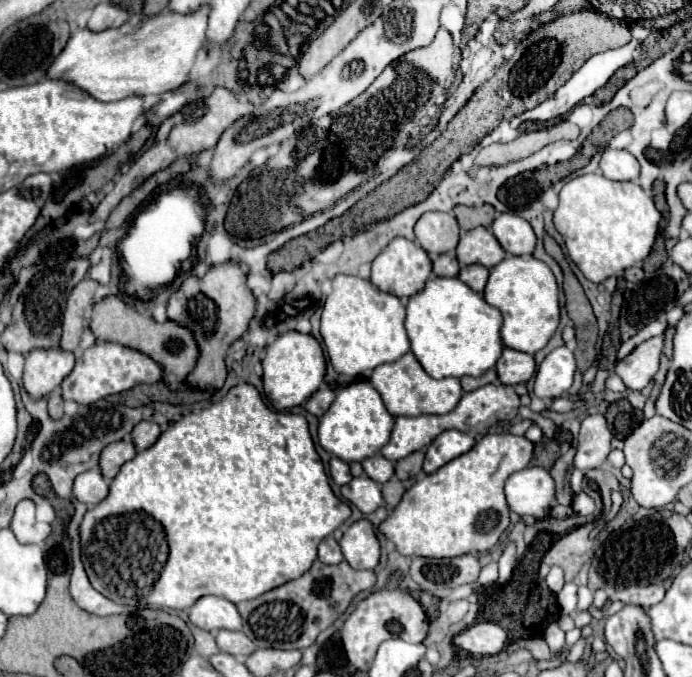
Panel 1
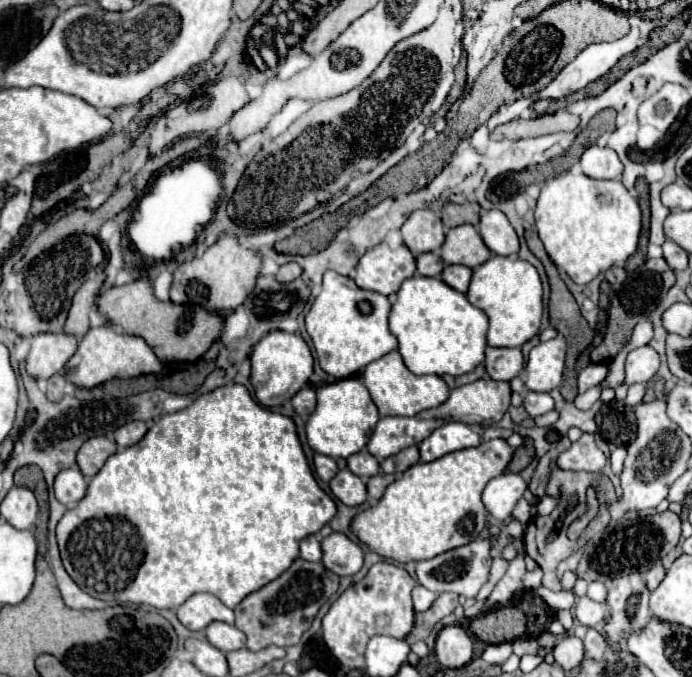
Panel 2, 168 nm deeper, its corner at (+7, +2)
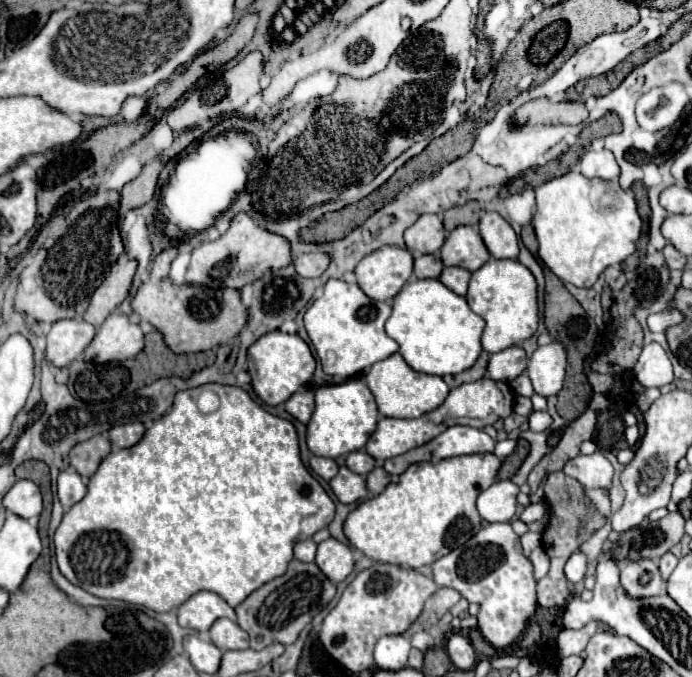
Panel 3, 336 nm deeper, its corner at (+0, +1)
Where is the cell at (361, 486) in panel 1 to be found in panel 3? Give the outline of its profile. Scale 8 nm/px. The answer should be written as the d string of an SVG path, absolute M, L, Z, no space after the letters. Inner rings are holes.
M341 467L329 485L341 503L357 503L359 499L367 497L365 477L349 471L347 467Z

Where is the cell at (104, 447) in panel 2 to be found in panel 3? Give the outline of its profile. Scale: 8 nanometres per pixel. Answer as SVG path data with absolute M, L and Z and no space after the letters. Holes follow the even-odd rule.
M99 433L79 445L75 445L75 449L71 449L69 453L69 463L71 467L81 475L81 477L91 477L101 459L105 459L111 451L111 441L105 433Z

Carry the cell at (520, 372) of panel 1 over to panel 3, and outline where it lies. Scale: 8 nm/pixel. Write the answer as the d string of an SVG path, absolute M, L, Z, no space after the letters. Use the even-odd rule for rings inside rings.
M507 347L489 357L487 373L493 381L509 383L515 377L519 377L525 371L525 367L527 367L525 351L521 347Z

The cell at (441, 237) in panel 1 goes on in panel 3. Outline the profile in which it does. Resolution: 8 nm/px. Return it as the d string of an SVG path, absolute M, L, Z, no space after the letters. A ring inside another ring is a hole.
M421 215L407 231L405 245L409 251L419 253L437 253L443 247L445 229L439 215Z

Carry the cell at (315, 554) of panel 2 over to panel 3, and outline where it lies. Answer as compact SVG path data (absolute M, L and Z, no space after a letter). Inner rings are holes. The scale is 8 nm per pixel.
M305 539L305 541L295 543L293 557L299 559L299 561L303 561L303 563L313 563L313 559L315 559L315 551L317 551L317 545L313 543L313 539Z

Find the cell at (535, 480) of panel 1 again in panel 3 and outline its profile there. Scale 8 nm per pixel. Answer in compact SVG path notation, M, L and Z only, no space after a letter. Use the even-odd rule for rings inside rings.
M495 481L489 489L485 489L477 497L477 511L481 519L489 523L503 523L511 521L515 515L515 497L519 493L519 487L511 481Z

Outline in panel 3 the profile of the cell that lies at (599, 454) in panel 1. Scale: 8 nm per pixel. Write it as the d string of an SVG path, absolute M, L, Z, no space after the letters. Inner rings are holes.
M599 451L591 455L577 455L565 465L563 473L577 479L583 487L589 489L599 487L605 493L611 489L611 481L613 481L613 467L609 459Z

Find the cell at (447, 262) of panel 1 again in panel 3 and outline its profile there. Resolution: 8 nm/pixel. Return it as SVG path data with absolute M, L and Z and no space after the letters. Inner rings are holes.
M421 255L415 257L413 263L413 273L419 279L427 279L427 277L439 277L443 271L443 263L439 259L439 255Z

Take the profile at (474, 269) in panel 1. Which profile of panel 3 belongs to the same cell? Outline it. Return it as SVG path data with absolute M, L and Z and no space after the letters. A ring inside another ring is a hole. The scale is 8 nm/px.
M445 267L443 273L439 275L439 281L449 287L453 293L457 295L465 295L467 293L467 283L469 283L469 271L461 269L461 267Z

